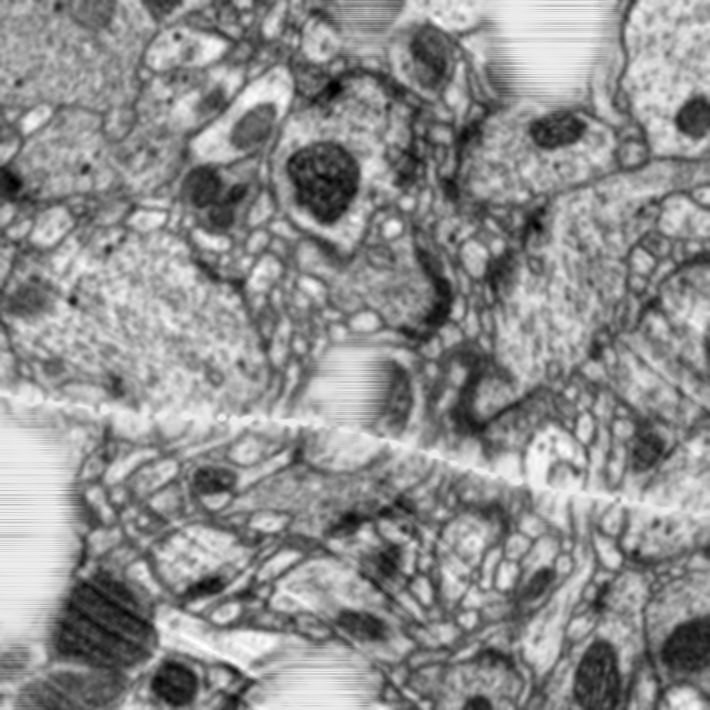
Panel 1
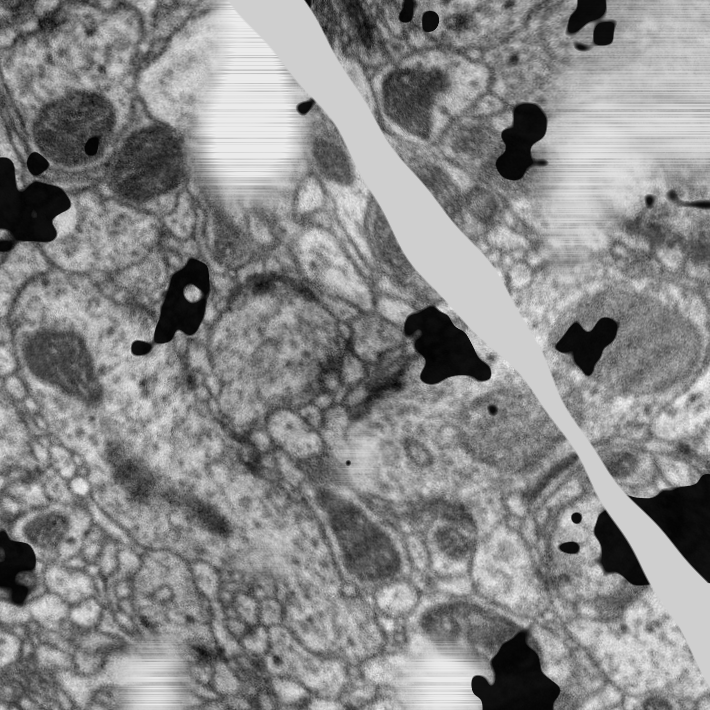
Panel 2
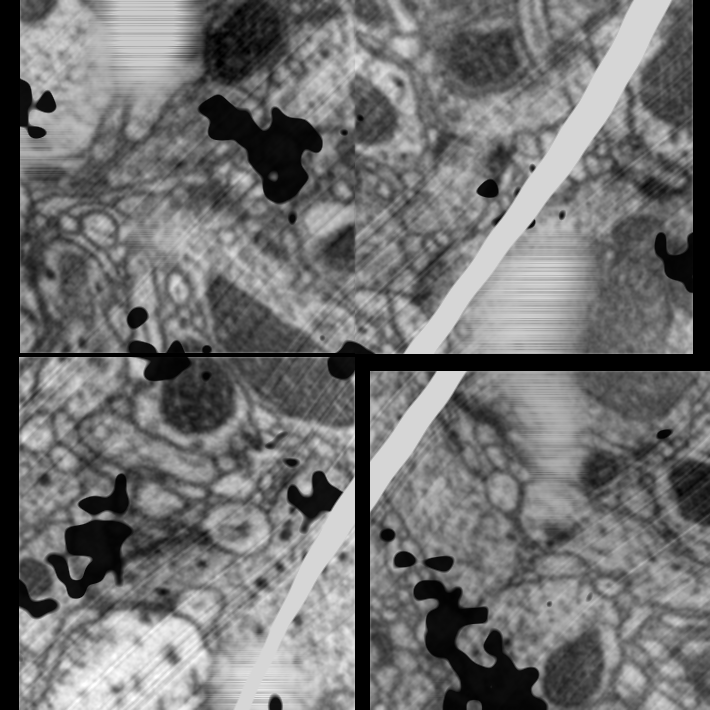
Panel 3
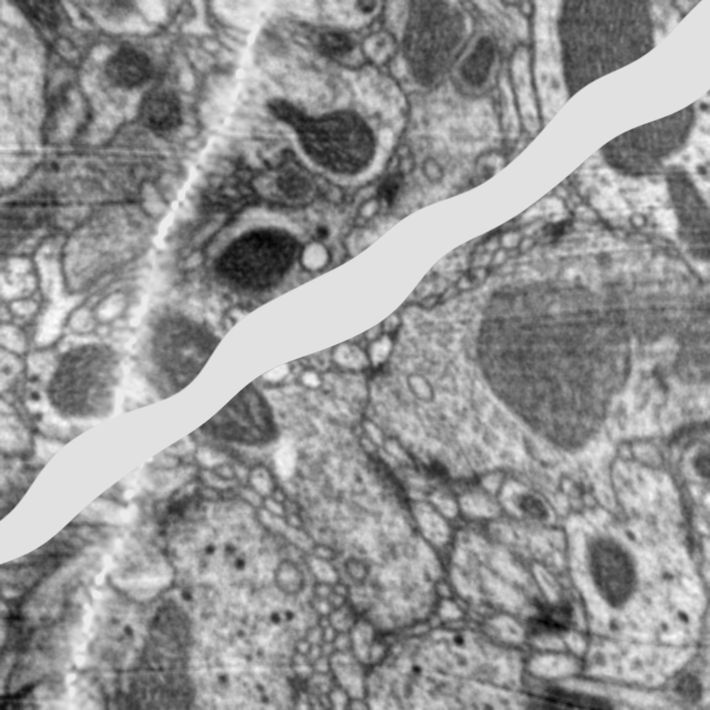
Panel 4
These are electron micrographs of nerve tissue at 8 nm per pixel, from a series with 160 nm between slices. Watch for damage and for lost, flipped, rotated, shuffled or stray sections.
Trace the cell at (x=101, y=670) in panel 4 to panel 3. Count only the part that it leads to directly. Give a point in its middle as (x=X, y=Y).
(x=202, y=604)

